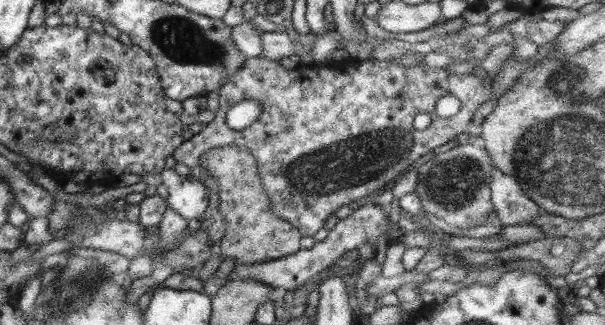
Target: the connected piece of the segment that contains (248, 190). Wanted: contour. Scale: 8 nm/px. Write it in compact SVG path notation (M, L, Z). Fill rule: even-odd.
M226 145L210 149L200 155L199 166L217 186L217 212L223 218L224 231L218 242L221 260L231 257L234 266L248 265L294 254L300 249L301 235L271 212L255 159L244 147Z

